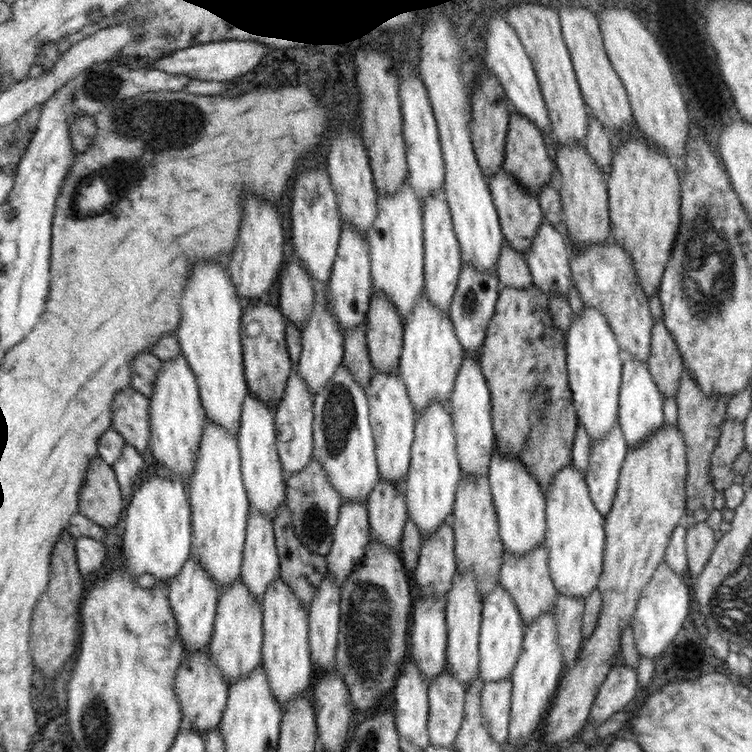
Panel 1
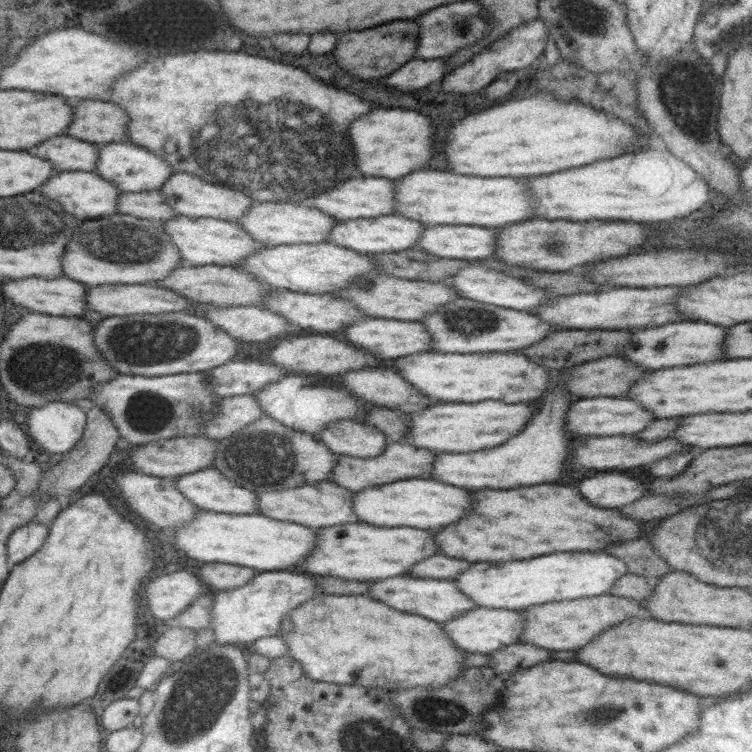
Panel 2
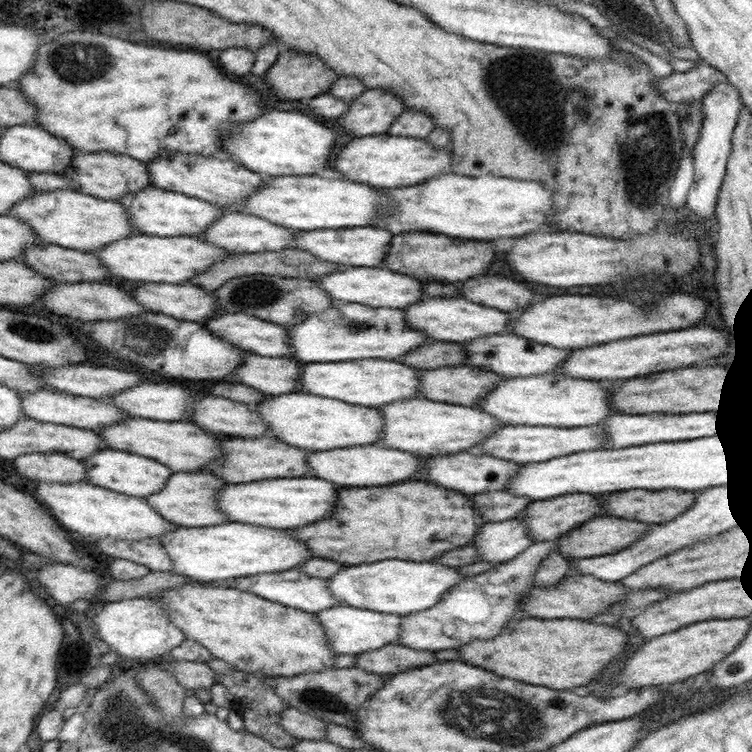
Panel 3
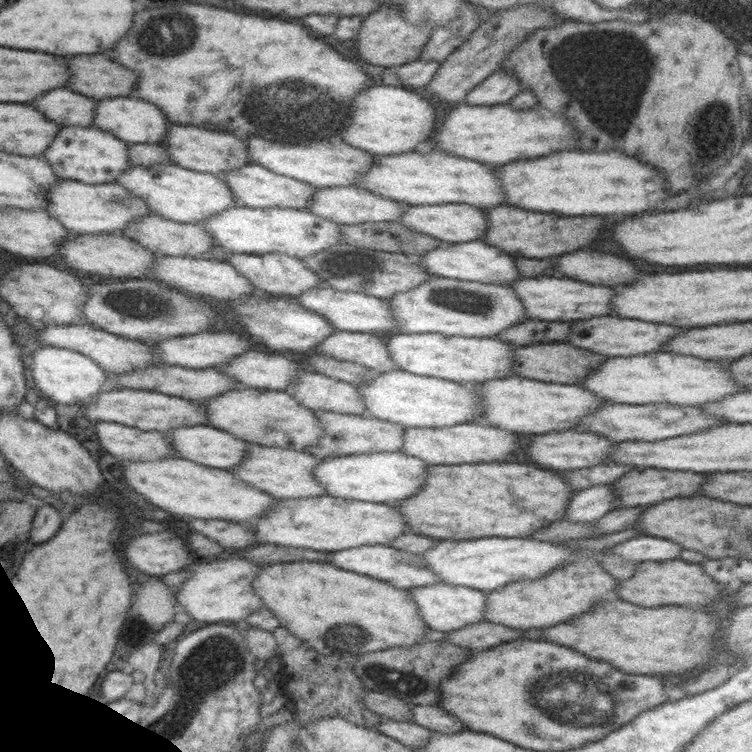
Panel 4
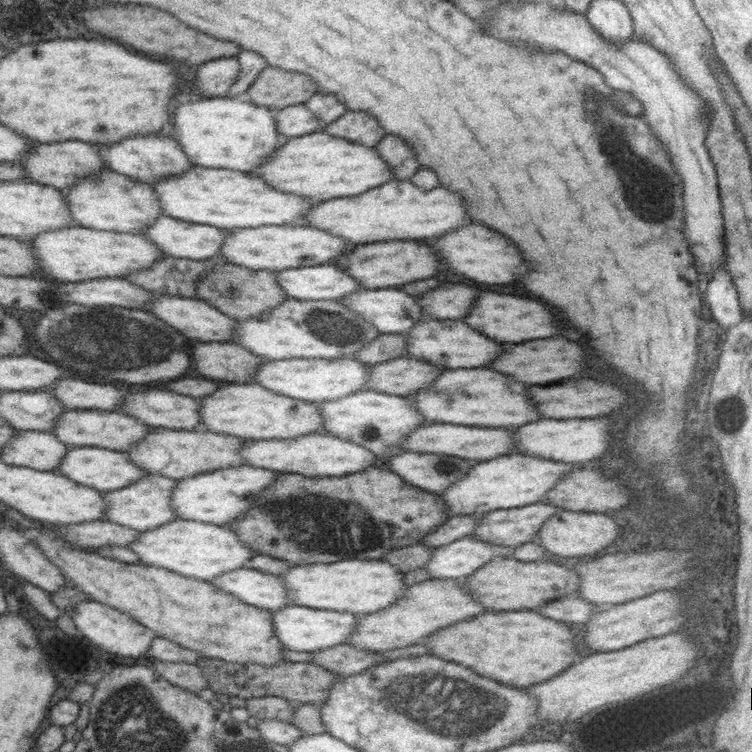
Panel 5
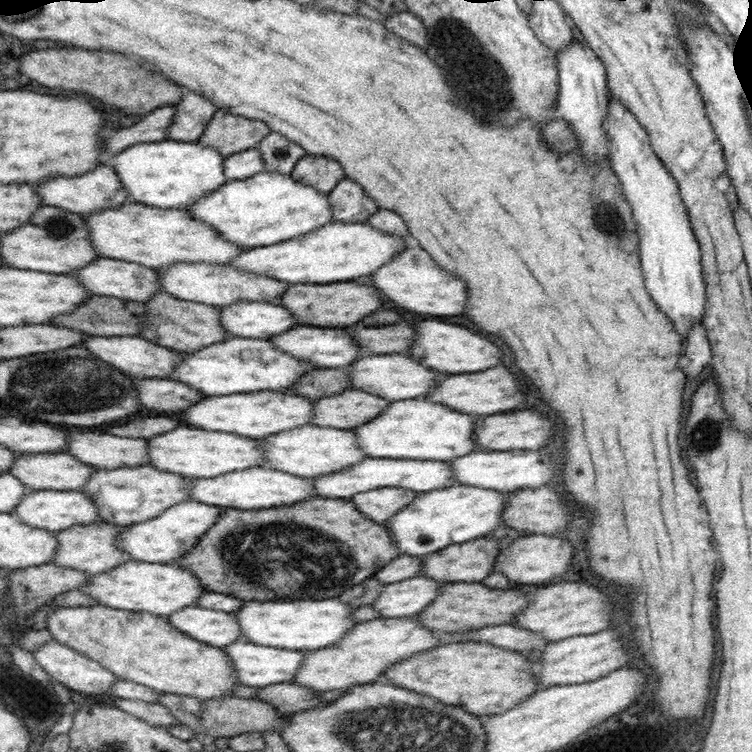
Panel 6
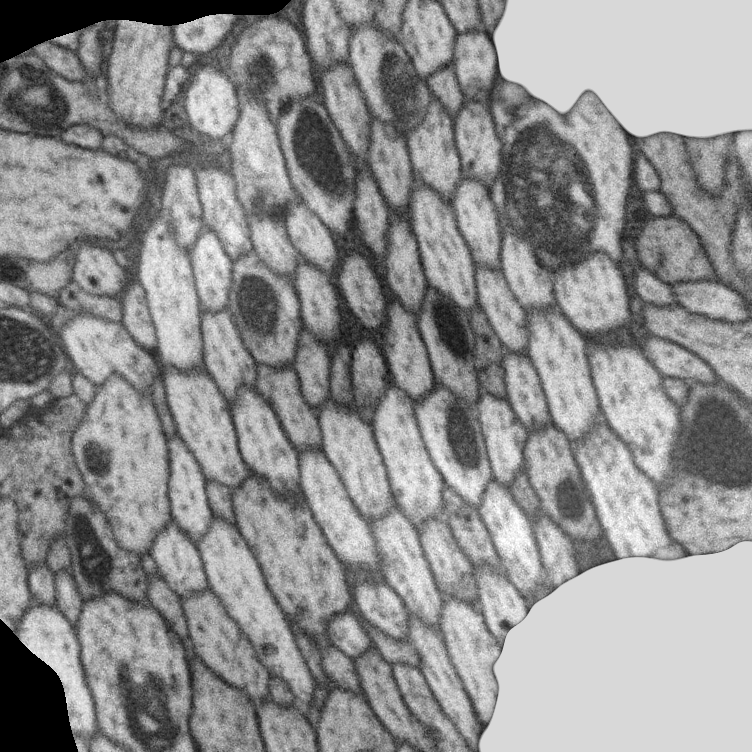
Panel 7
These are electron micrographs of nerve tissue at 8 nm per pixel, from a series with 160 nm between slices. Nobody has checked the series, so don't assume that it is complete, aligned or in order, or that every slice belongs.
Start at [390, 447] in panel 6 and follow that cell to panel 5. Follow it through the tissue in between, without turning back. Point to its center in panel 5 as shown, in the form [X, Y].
[480, 397]

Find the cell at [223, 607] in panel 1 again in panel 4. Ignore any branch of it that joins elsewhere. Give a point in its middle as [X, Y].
[253, 185]

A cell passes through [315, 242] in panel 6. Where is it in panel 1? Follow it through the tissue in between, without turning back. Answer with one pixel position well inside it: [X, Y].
[209, 336]

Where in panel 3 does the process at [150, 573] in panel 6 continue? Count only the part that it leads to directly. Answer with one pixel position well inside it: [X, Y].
[228, 552]

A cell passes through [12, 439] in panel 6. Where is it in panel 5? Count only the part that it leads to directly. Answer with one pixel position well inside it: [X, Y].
[76, 395]

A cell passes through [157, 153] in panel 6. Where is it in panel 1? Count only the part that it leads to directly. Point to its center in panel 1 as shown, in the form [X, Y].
[157, 538]

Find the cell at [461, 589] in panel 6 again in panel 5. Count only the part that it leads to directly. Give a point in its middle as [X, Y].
[505, 585]

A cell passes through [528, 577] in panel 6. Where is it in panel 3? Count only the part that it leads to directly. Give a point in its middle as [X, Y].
[604, 536]

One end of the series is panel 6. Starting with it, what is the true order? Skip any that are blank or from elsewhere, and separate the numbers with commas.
6, 5, 1, 3, 4, 7, 2

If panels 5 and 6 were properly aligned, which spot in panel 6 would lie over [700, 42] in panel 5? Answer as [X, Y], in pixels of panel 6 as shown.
[661, 66]

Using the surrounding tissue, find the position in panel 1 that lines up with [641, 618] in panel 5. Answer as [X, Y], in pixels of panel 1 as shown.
[604, 107]

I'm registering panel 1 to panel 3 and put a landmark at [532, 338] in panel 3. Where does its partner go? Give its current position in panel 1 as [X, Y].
[333, 223]

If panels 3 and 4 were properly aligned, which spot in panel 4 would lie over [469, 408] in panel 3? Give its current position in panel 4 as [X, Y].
[532, 383]

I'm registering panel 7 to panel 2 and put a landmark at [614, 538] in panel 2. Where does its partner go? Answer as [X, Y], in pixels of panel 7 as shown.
[324, 676]

